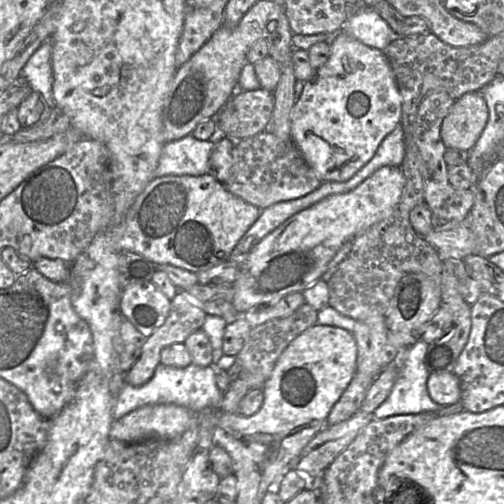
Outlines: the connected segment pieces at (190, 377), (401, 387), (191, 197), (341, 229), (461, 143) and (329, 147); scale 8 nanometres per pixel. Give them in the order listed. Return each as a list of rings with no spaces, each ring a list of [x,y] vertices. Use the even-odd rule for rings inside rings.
[[[223,354],[214,365],[207,367],[191,363],[184,368],[177,368],[160,363],[156,367],[152,378],[144,385],[124,384],[113,410],[114,420],[139,407],[154,404],[175,404],[186,407],[195,413],[202,411],[204,408],[220,409],[224,393],[219,390],[215,381],[216,368],[227,371],[236,360],[236,356]]]
[[[419,339],[410,348],[401,353],[397,361],[399,372],[395,384],[388,397],[373,412],[372,419],[383,419],[394,415],[436,412],[446,407],[435,403],[427,391],[429,373],[425,366],[425,354],[428,346],[427,342]]]
[[[168,175],[153,178],[137,196],[119,225],[119,253],[128,250],[143,255],[156,265],[170,264],[194,273],[229,260],[241,237],[258,219],[259,207],[230,193],[213,175]]]
[[[383,166],[355,189],[333,194],[287,219],[252,249],[236,280],[233,306],[243,315],[321,279],[342,245],[388,217],[401,200],[405,177],[400,167]]]
[[[479,91],[456,100],[444,118],[440,136],[447,149],[469,150],[483,132],[489,117],[487,104]]]
[[[344,30],[338,31],[329,42],[329,45],[330,56],[328,61],[315,70],[314,76],[310,80],[305,81],[302,93],[297,98],[291,110],[291,140],[295,143],[305,161],[315,171],[316,175],[322,182],[346,182],[371,160],[382,140],[393,131],[398,124],[400,124],[402,98],[398,91],[390,63],[384,51],[364,45],[354,37],[345,33]]]

